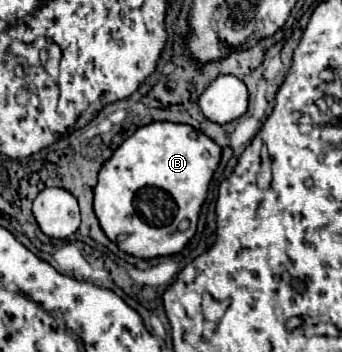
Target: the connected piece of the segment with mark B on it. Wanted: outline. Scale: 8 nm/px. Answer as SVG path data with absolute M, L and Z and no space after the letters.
M173 122L141 126L99 170L93 208L107 238L137 258L181 252L197 230L199 210L219 158L221 148L191 126Z

